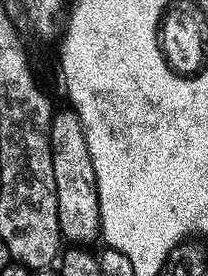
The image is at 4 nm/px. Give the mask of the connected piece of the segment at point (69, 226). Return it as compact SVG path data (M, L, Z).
M73 109L55 112L50 125L50 146L52 147L52 175L56 175L56 203L58 222L63 238L74 245L90 245L99 240L102 232L100 199L96 171L92 167L92 155L88 151L86 136L80 119Z

